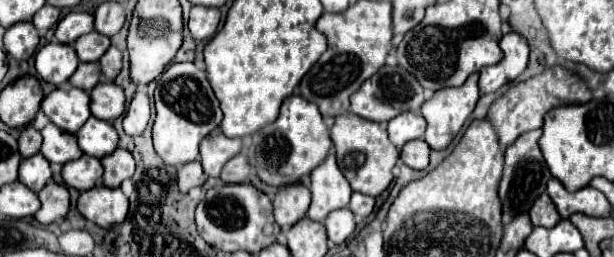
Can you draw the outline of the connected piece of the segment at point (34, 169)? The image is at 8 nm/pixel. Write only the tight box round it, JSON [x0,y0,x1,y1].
[19,153,51,193]

